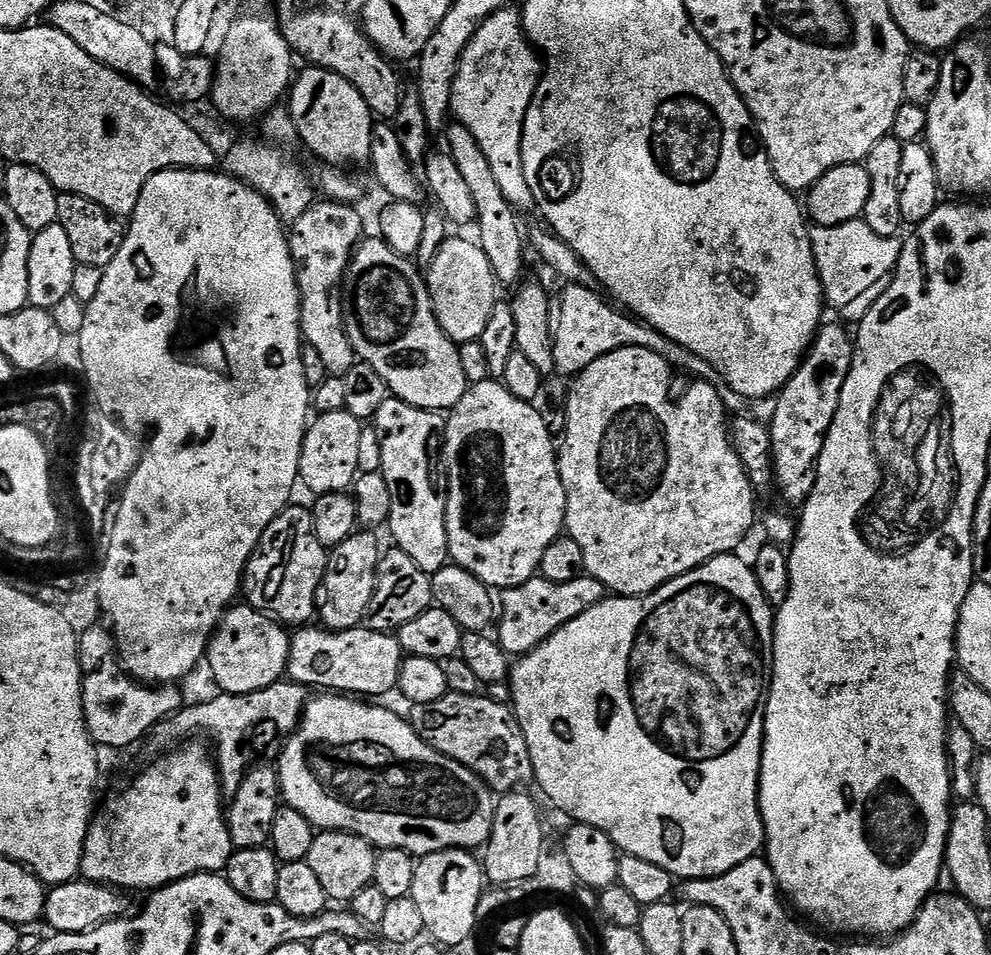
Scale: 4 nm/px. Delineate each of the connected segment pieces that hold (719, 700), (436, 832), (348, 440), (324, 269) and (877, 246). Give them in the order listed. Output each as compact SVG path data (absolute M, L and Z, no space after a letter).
M729 554L726 556L716 556L708 560L701 568L690 570L670 582L666 582L658 591L649 592L647 596L618 596L609 595L607 598L590 606L578 618L566 622L566 626L559 628L548 640L543 640L533 652L528 652L519 657L510 668L510 685L512 684L512 700L510 707L516 713L518 722L522 726L522 734L526 738L526 746L530 750L530 758L534 766L534 780L540 788L577 824L589 824L598 830L602 830L612 841L616 843L617 849L621 853L646 858L646 862L654 862L654 866L662 866L674 878L681 876L681 881L701 880L711 876L724 876L734 866L746 862L751 856L757 855L765 847L764 843L764 823L760 817L760 759L764 753L764 723L766 722L766 706L768 705L768 695L772 689L772 630L774 627L774 608L768 603L767 598L762 594L762 590L756 581L756 573L753 565L744 560L739 560L739 555Z
M320 694L317 698L309 699L304 708L304 717L300 719L300 727L292 737L287 739L279 753L278 775L280 778L280 790L282 800L287 807L298 810L312 823L313 829L327 830L329 832L349 832L355 836L366 838L377 849L404 848L411 856L429 856L435 852L445 852L451 848L463 848L465 850L480 850L487 845L492 837L492 827L494 826L494 816L496 814L497 797L478 774L474 774L466 766L454 762L454 758L446 758L434 746L425 742L412 728L407 719L404 720L396 712L391 712L388 708L379 708L379 703L369 702L364 698L353 698L348 694Z
M346 411L334 414L319 413L304 433L299 483L303 487L305 484L316 496L325 496L331 492L348 492L355 485L360 472L358 445L362 442L364 427L361 420Z
M327 198L313 202L310 210L290 225L288 244L296 263L300 287L300 335L304 344L314 346L329 376L343 377L358 362L344 328L344 282L352 255L365 239L364 220L359 207Z
M862 218L834 227L815 225L810 234L825 301L831 307L843 306L840 318L845 325L858 326L870 308L890 290L891 274L901 256L903 241L876 234Z

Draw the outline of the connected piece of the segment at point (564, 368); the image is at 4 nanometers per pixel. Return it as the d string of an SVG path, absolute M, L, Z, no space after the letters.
M568 284L562 296L562 304L558 306L558 315L554 326L554 362L556 372L580 375L586 366L596 361L605 354L620 348L649 349L651 353L658 354L675 371L682 370L700 379L707 384L712 384L719 392L725 409L733 417L745 416L759 424L771 425L776 409L776 401L772 398L763 400L748 400L744 395L738 394L732 387L725 383L724 379L705 359L698 358L693 351L679 346L673 339L666 338L658 331L654 331L646 324L634 319L631 315L617 310L609 301L602 300L603 295L593 287L582 287L580 284Z

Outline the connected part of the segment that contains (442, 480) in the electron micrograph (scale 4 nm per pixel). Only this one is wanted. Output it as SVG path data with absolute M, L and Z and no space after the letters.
M389 398L382 402L378 414L374 417L374 427L382 446L382 466L380 473L386 478L386 487L390 490L390 518L387 531L392 531L391 543L401 548L426 573L442 570L450 563L448 554L448 535L446 534L446 514L448 513L448 485L442 469L444 459L444 426L446 420L441 413L430 412L426 408L415 408L404 400Z

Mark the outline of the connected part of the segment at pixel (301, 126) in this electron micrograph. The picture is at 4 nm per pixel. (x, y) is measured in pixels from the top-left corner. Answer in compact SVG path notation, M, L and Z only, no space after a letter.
M315 66L305 69L301 76L299 73L293 79L286 96L288 114L296 127L299 143L304 143L328 166L367 165L372 159L370 142L374 117L362 94L336 72Z

